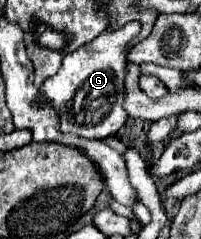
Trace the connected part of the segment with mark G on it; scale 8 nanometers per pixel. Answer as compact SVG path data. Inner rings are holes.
M135 22L117 30L109 28L95 40L71 52L69 56L75 56L71 62L69 56L65 56L59 72L45 80L39 90L39 100L49 100L57 108L63 132L99 140L105 136L115 136L117 130L125 124L127 112L123 112L123 84L127 72L127 54L131 50L131 42L137 36L139 24Z

